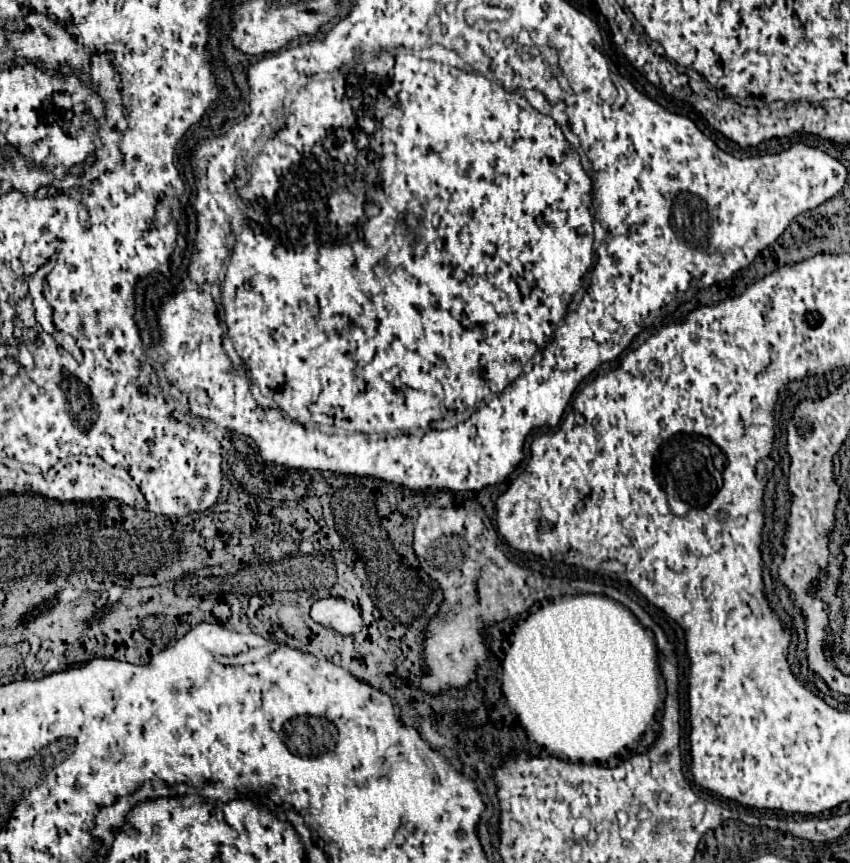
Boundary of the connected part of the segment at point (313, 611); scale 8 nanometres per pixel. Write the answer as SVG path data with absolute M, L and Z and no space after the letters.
M322 598L316 600L310 608L310 616L314 622L322 624L324 628L332 628L338 634L352 636L362 630L360 612L354 608L352 602L344 598Z

